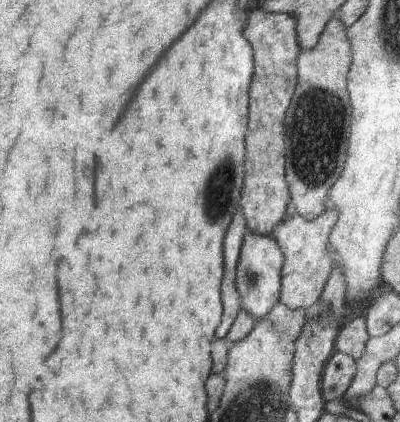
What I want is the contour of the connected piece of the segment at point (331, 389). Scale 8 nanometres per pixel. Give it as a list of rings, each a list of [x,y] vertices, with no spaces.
[[[334,351],[324,367],[320,390],[327,401],[343,398],[357,371],[357,361],[343,352]]]

